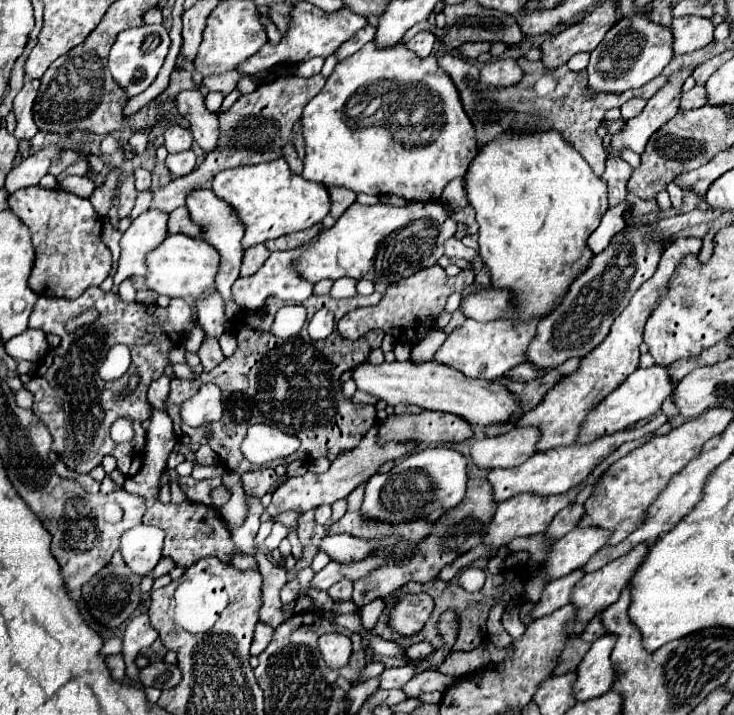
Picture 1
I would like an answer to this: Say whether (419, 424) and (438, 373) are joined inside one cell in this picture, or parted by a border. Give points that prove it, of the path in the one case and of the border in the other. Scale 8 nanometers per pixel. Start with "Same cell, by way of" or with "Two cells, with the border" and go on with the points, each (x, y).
Two cells, with the border (426, 410), (444, 411), (445, 413), (454, 413), (455, 415), (463, 416), (463, 419), (466, 419), (475, 428)

